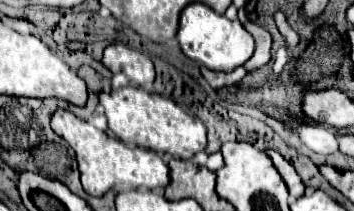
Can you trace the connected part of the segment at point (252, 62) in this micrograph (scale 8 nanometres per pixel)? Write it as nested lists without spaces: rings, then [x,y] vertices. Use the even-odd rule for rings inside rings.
[[[251,21],[245,23],[245,27],[249,29],[249,33],[255,39],[255,53],[243,67],[247,71],[253,71],[253,69],[259,69],[259,67],[269,63],[269,59],[271,59],[271,35],[269,35],[267,29],[263,29],[261,25],[251,23]]]

